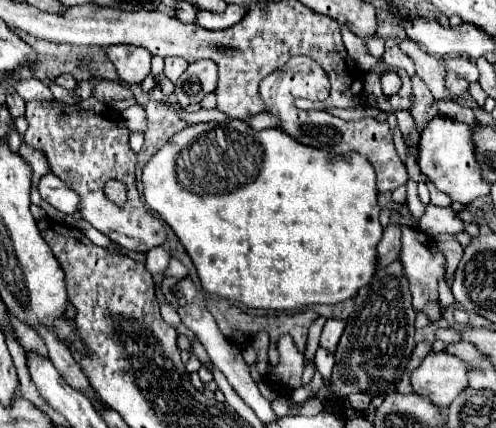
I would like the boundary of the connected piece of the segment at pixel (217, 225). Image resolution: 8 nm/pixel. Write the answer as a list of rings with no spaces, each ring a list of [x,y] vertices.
[[[241,120],[227,122],[201,122],[187,126],[177,132],[143,168],[143,196],[147,206],[165,220],[171,230],[177,234],[179,242],[187,250],[193,260],[193,266],[199,274],[201,286],[209,294],[217,294],[227,300],[243,302],[249,308],[265,308],[265,310],[299,310],[313,304],[337,304],[357,294],[361,286],[365,286],[375,274],[377,264],[377,244],[381,242],[383,228],[379,224],[379,206],[377,206],[377,190],[375,190],[375,172],[367,158],[357,152],[349,154],[329,154],[317,148],[301,146],[297,140],[283,134],[279,128],[253,130]]]

